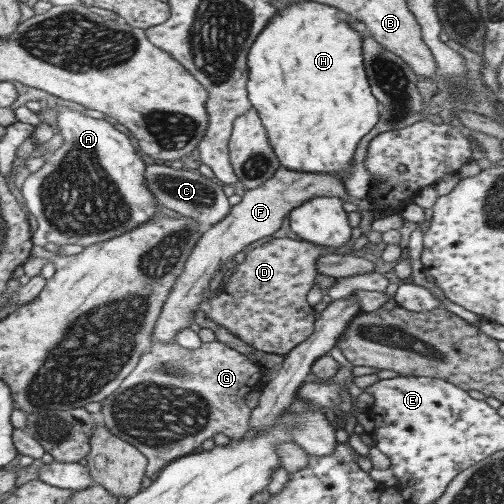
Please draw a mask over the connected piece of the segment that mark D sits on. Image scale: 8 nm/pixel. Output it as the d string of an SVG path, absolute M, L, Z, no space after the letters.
M290 237L274 238L250 250L242 262L234 266L228 280L222 281L216 290L208 290L199 310L210 321L222 326L238 336L248 346L270 354L287 355L292 348L304 342L315 328L317 314L306 301L306 294L319 274L316 261L328 253L328 247L312 244L304 240L293 240Z

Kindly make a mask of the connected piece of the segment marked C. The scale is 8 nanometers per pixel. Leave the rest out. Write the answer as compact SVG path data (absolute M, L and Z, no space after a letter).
M155 162L146 165L143 178L149 190L154 192L154 198L158 198L162 206L181 215L192 217L202 226L210 227L219 223L230 212L231 206L228 203L228 196L222 189L222 184L197 171L186 168L174 170L169 163Z

